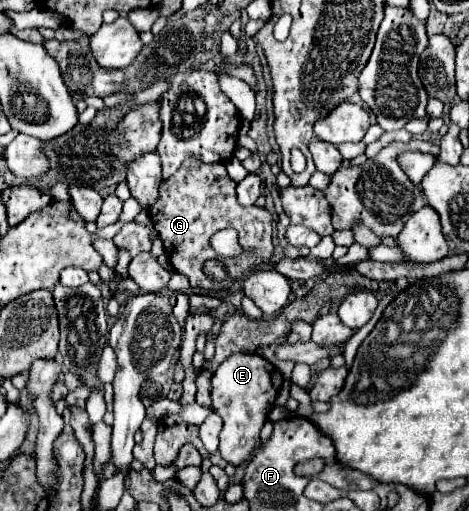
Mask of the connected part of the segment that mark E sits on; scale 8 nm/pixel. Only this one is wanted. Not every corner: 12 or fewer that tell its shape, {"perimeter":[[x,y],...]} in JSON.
{"perimeter":[[231,354],[211,378],[219,454],[241,466],[259,446],[281,372]]}

